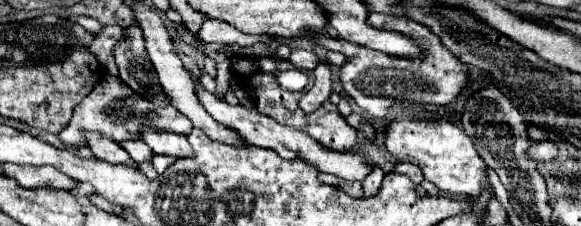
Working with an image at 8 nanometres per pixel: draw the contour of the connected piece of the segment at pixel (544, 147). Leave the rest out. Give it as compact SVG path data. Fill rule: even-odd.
M545 139L545 141L537 141L537 143L533 143L533 145L527 149L527 155L525 155L525 157L531 159L531 161L535 161L535 163L545 165L545 163L555 161L557 155L559 155L559 147L557 147L557 143Z

